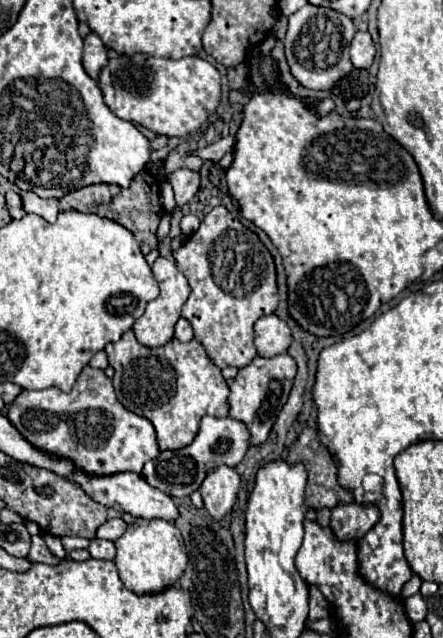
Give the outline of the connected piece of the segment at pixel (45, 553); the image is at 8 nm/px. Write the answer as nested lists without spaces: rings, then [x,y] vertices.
[[[34,535],[32,537],[32,549],[28,553],[28,561],[32,561],[32,563],[46,563],[46,565],[62,563],[62,559],[58,559],[56,555],[50,553],[50,549],[46,547],[42,535]]]

